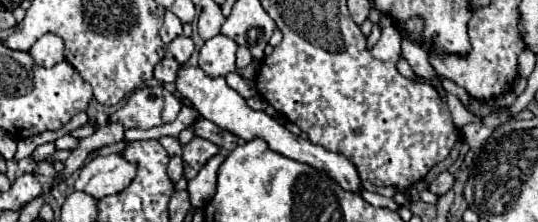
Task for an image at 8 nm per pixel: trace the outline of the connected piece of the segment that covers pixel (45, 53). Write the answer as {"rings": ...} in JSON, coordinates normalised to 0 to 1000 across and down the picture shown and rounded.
{"rings":[[[95,149],[69,176],[54,239],[72,302],[99,302],[121,266],[117,257],[117,185]]]}

